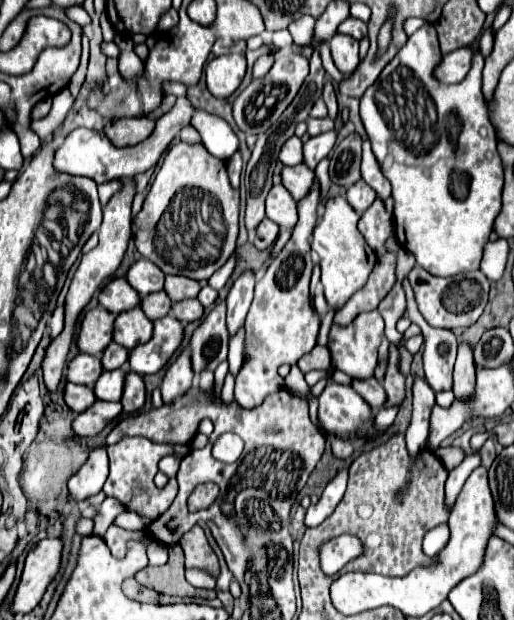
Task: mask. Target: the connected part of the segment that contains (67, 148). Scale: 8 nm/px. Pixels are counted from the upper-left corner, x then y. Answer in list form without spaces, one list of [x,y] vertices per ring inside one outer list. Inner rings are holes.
[[[179,97],[175,107],[169,113],[165,113],[161,119],[157,119],[157,127],[155,127],[153,135],[149,139],[145,139],[143,143],[137,143],[133,147],[115,147],[103,131],[93,131],[93,129],[85,129],[85,127],[73,129],[65,137],[65,141],[57,147],[53,167],[59,173],[89,177],[99,185],[105,181],[111,181],[111,179],[137,177],[139,173],[151,169],[159,161],[159,157],[171,145],[171,141],[177,137],[177,133],[191,121],[191,115],[193,115],[191,101],[187,97]]]

